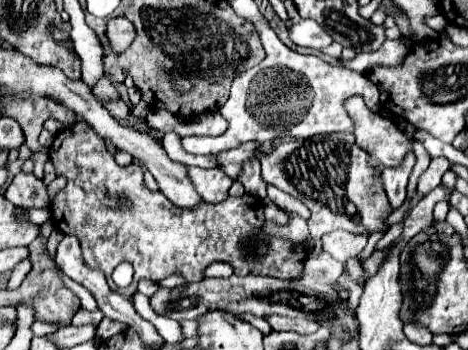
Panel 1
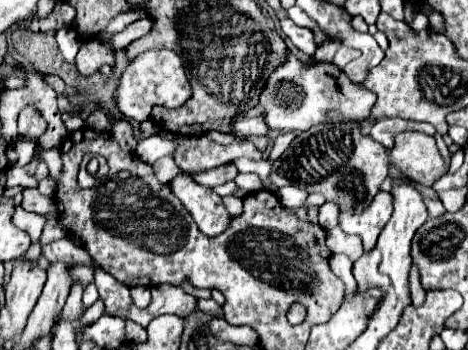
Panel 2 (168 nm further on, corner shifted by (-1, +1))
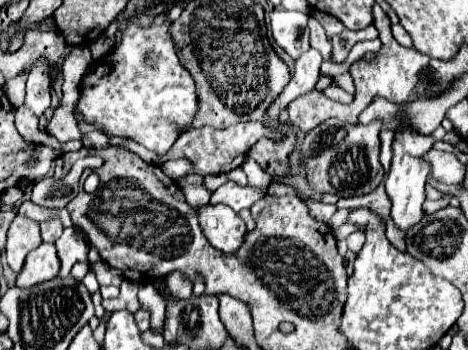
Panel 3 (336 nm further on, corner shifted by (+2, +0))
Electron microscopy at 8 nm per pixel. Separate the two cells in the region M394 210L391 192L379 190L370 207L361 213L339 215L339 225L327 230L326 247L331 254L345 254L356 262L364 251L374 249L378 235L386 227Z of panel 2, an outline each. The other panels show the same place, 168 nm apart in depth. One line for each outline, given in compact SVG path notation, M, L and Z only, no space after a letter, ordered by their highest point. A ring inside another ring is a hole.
M379 190L366 210L339 215L339 225L346 234L360 237L364 251L368 252L374 249L378 235L386 227L393 210L394 200L391 192Z
M340 225L327 230L325 243L332 255L336 253L345 254L353 263L364 253L363 242L360 237L346 234Z

